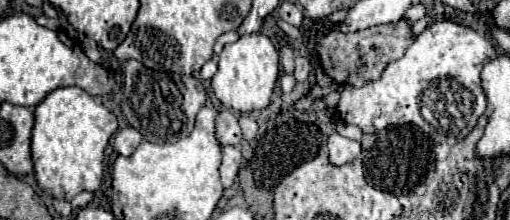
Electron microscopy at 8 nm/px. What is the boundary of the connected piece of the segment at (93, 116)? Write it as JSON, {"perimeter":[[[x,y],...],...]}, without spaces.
{"perimeter":[[[60,87],[52,91],[36,107],[34,115],[32,163],[40,189],[64,201],[72,201],[72,197],[82,191],[94,193],[104,175],[104,149],[118,129],[116,117],[80,87]]]}

